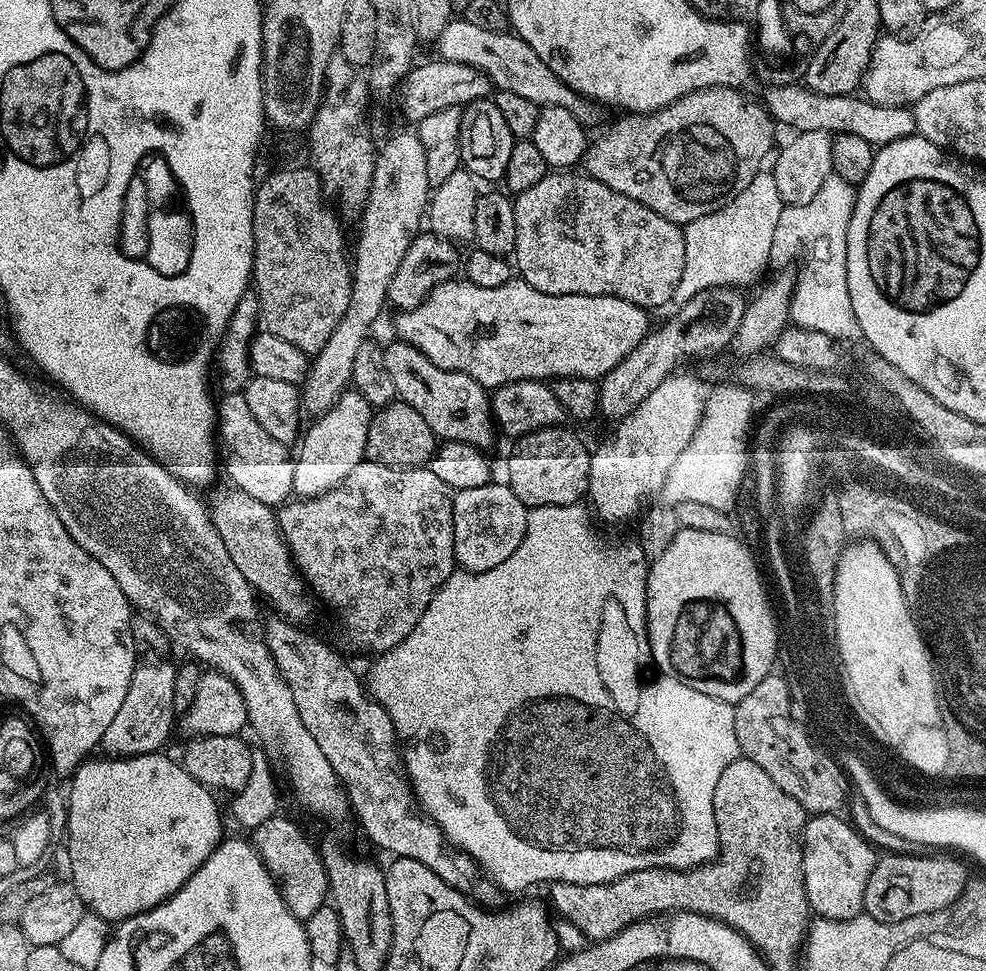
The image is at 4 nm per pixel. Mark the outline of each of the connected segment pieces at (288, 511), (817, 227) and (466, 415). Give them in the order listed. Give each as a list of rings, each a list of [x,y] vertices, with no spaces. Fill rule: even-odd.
[[[363,459],[358,466],[354,466],[354,470],[350,470],[350,474],[346,474],[346,478],[342,478],[342,482],[338,482],[338,486],[334,486],[334,490],[330,490],[326,495],[315,497],[311,502],[296,498],[279,509],[280,532],[284,535],[284,540],[288,544],[293,560],[296,561],[297,568],[300,569],[301,576],[304,577],[305,584],[318,597],[319,603],[321,600],[340,619],[340,624],[344,627],[344,636],[354,647],[361,648],[364,652],[372,652],[371,654],[379,654],[398,646],[398,642],[402,642],[402,638],[406,638],[406,634],[410,634],[410,630],[418,626],[418,618],[422,618],[426,606],[430,606],[436,591],[451,578],[457,567],[454,554],[453,495],[453,489],[448,488],[446,482],[442,482],[442,478],[436,477],[426,466],[395,468]]]
[[[833,174],[822,182],[818,194],[814,194],[810,202],[787,205],[778,218],[778,227],[774,229],[771,263],[784,270],[791,260],[800,256],[800,272],[795,273],[796,289],[792,292],[791,323],[798,328],[826,334],[837,342],[861,339],[846,282],[846,234],[855,201],[853,184]]]
[[[403,342],[395,343],[384,348],[384,357],[397,397],[414,406],[414,410],[418,410],[418,414],[426,418],[426,426],[430,426],[437,437],[461,440],[475,448],[488,450],[492,444],[494,421],[486,389],[466,374],[434,366],[434,362],[430,362],[430,358],[426,358],[426,354],[422,354],[414,346]]]

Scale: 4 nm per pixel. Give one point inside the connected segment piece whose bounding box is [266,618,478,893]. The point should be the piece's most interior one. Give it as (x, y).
(356, 733)

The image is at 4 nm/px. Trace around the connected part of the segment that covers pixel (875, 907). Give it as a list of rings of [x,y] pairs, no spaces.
[[[952,854],[936,855],[940,856],[888,856],[885,860],[884,857],[877,859],[870,882],[866,882],[864,912],[878,922],[893,924],[949,908],[964,892],[970,873],[964,869],[963,859]]]

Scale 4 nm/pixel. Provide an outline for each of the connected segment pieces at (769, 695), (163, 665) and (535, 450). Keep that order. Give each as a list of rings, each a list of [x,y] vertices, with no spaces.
[[[777,674],[762,678],[762,682],[758,682],[758,686],[754,686],[754,690],[746,694],[746,698],[737,700],[734,707],[736,710],[734,734],[738,738],[740,755],[743,759],[762,766],[762,770],[770,774],[770,779],[780,789],[786,790],[786,794],[790,794],[790,798],[794,798],[794,802],[798,802],[798,806],[802,806],[805,813],[812,816],[830,816],[841,811],[844,799],[847,798],[848,792],[850,794],[850,780],[831,756],[826,754],[820,756],[820,752],[812,752],[812,748],[808,748],[808,740],[800,736],[800,728],[796,728],[796,724],[792,724],[792,720],[784,716],[785,694],[782,678]]]
[[[164,658],[149,659],[149,664],[137,663],[130,678],[130,690],[118,710],[114,722],[106,730],[102,748],[109,757],[141,756],[151,752],[160,752],[172,732],[172,719],[177,719],[174,710],[174,680],[177,665],[167,664]]]
[[[564,426],[540,428],[536,432],[527,432],[525,436],[515,441],[516,449],[508,460],[508,487],[518,494],[518,498],[530,510],[543,504],[579,504],[587,497],[590,482],[590,462],[592,452],[584,449],[584,444],[572,432],[567,432]]]

